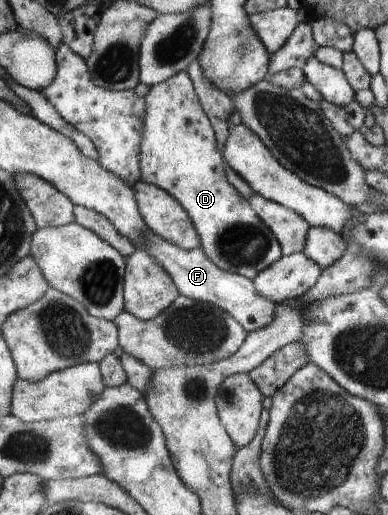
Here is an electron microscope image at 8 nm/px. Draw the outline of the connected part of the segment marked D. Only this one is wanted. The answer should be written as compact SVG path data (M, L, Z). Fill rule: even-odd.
M187 71L179 73L161 84L152 86L145 98L148 111L140 156L142 180L165 189L180 201L200 233L204 254L219 268L254 281L261 271L281 260L284 256L282 246L269 225L255 212L250 200L243 198L228 179L226 160L218 144L216 129L213 128L208 113L204 111L200 97L197 96L192 76Z

